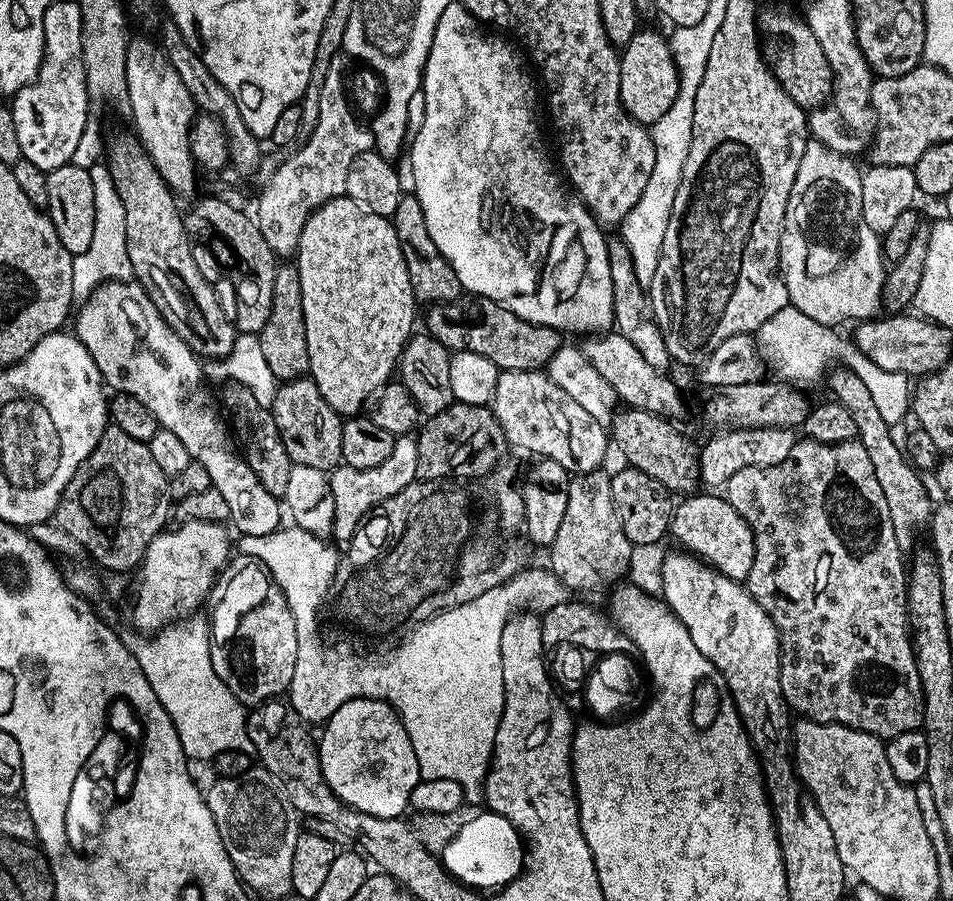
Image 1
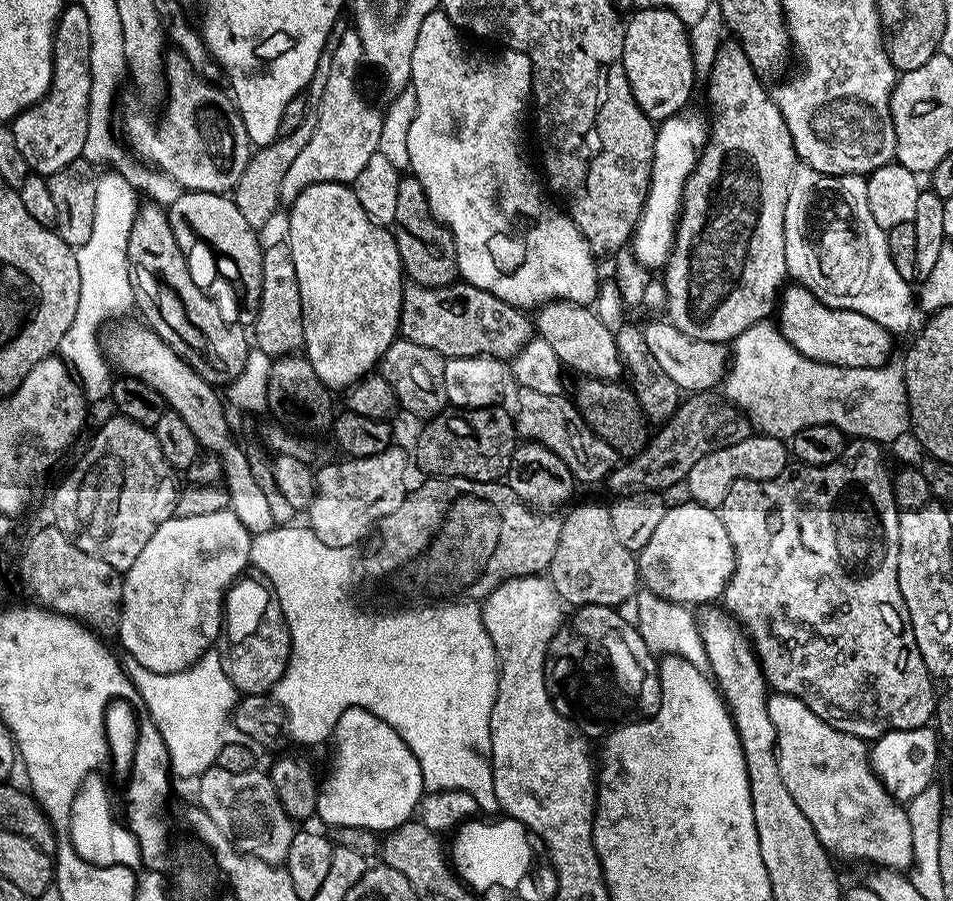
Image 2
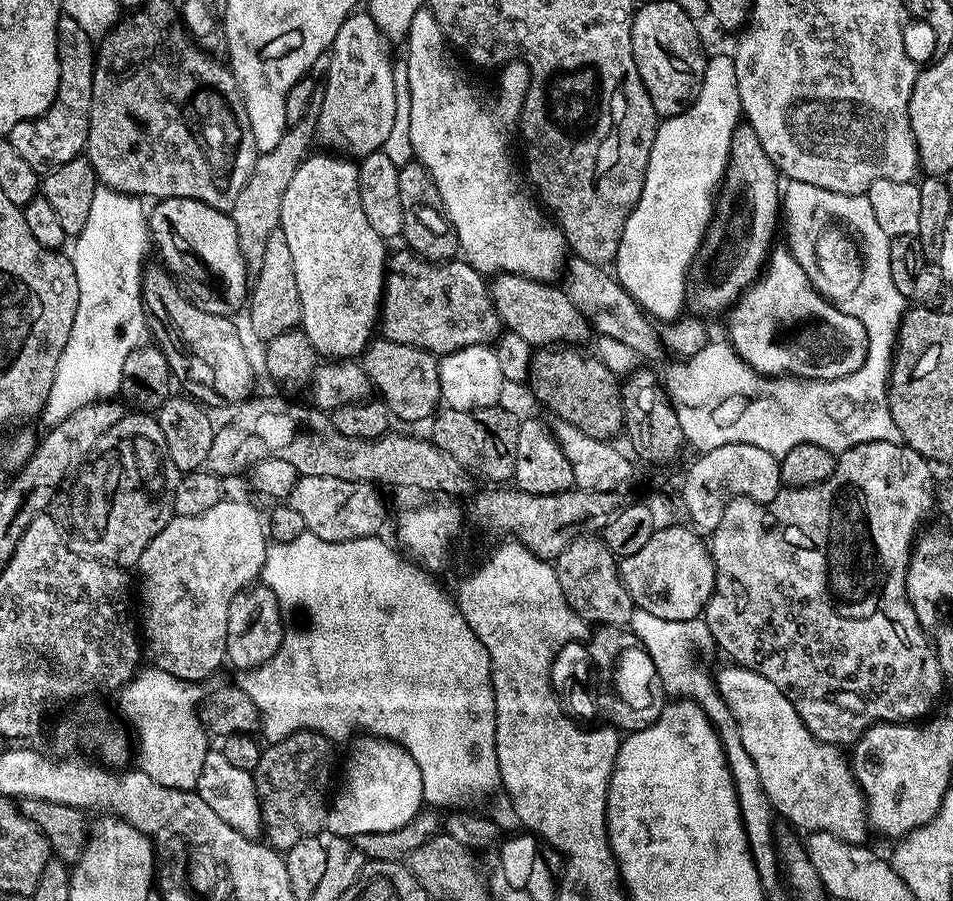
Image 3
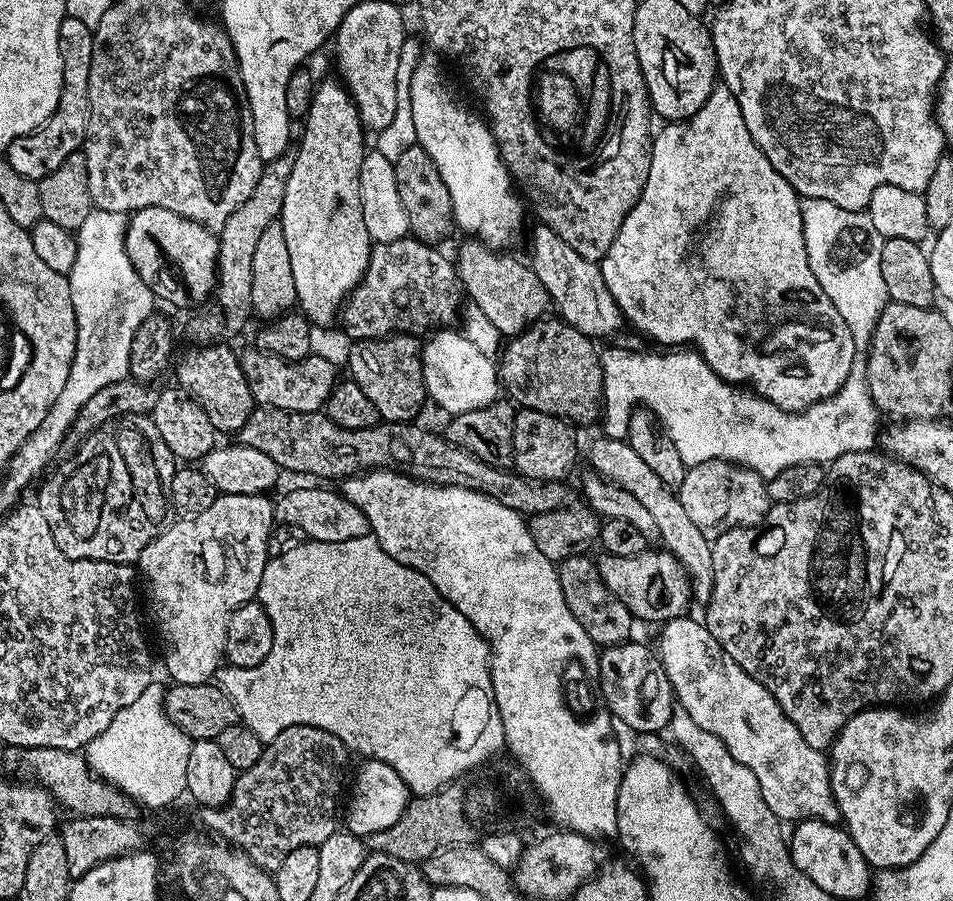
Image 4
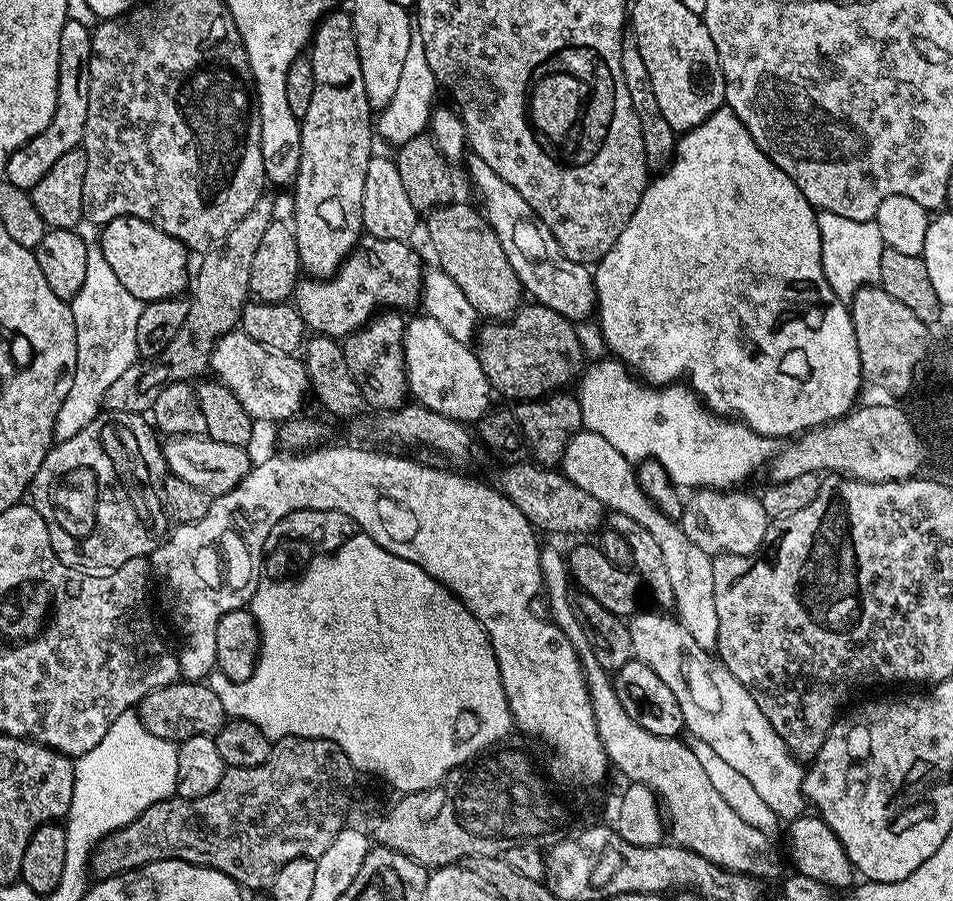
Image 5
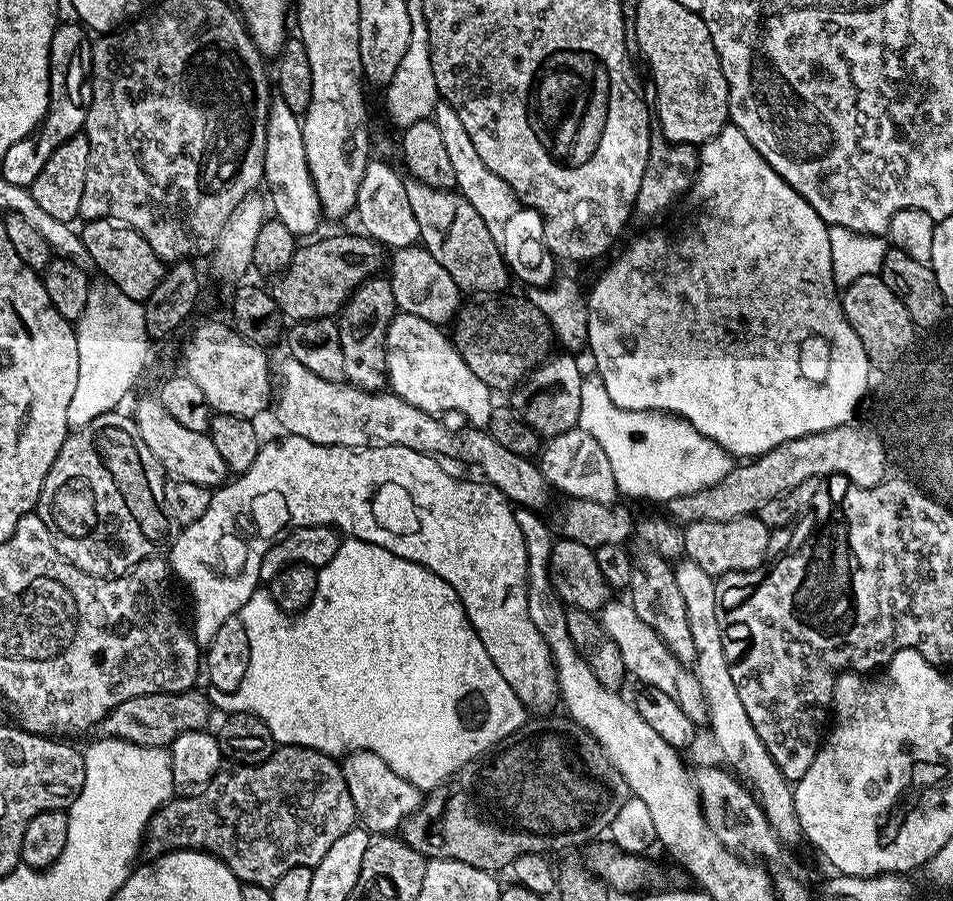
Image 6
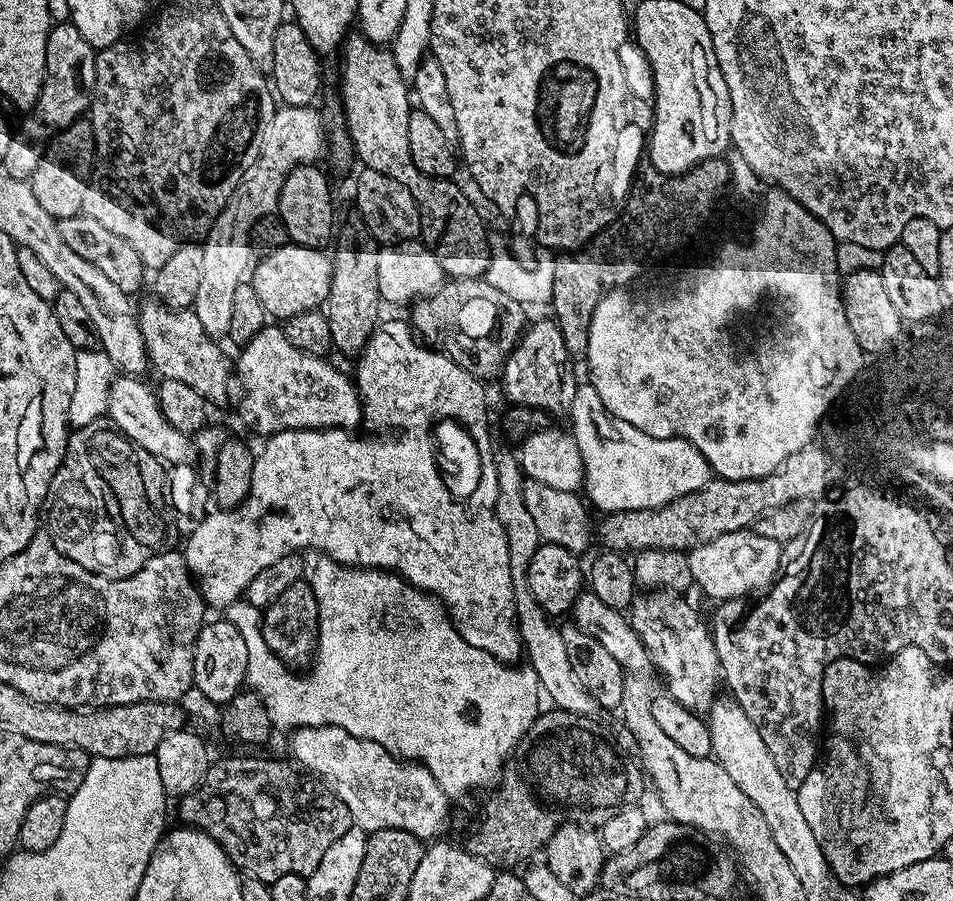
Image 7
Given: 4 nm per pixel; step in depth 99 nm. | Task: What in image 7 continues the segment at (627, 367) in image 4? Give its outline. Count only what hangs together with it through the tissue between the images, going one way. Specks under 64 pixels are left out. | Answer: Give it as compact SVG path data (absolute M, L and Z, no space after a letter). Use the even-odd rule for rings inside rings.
M590 382L581 383L577 387L570 419L572 419L570 431L572 437L578 442L578 450L582 454L584 463L586 496L593 505L596 503L601 508L599 510L601 513L661 508L664 504L674 502L674 498L682 498L694 490L706 486L708 481L713 479L714 473L709 468L706 458L689 440L654 438L650 434L630 426L630 422L622 422L604 409L602 398L598 398L598 394Z

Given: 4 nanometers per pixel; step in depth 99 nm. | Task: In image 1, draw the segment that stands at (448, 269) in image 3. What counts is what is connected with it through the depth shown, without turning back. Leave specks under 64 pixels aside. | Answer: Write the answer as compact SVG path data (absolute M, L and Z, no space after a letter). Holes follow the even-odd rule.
M461 298L451 300L449 304L433 304L427 312L427 335L452 352L482 354L482 358L490 358L490 362L506 372L543 369L562 346L561 333L557 329L526 322L493 300Z

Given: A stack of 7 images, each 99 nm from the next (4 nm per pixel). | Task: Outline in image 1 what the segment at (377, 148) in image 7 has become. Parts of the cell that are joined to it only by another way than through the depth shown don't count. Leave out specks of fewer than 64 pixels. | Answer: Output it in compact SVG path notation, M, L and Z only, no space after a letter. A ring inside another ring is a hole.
M609 330L603 334L592 334L587 337L588 340L582 344L584 357L610 382L614 390L617 401L623 402L629 408L641 408L647 412L652 412L656 416L665 416L668 418L677 418L684 412L684 400L680 397L680 392L676 389L676 384L671 380L671 375L654 370L626 338L615 330Z

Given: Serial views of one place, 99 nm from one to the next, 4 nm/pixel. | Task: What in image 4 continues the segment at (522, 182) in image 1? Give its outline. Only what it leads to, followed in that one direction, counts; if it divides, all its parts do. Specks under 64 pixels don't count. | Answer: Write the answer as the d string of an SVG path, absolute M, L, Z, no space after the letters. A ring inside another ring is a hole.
M421 55L410 78L410 107L417 131L416 143L434 158L438 174L442 174L442 182L446 182L446 190L450 190L455 227L489 248L500 250L508 246L504 244L510 243L512 236L523 230L526 204L508 189L513 187L514 181L500 159L491 128L452 93L451 86L444 81L440 63L439 55Z

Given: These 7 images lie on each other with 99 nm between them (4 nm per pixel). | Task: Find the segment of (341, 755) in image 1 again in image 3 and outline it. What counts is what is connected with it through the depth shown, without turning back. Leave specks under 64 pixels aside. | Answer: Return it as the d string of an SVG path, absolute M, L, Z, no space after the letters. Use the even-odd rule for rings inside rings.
M371 734L357 735L351 744L348 773L344 776L344 792L338 793L336 800L334 796L331 801L327 831L333 836L354 838L358 834L374 834L406 826L406 822L413 820L422 811L424 804L418 762L410 758L401 744Z

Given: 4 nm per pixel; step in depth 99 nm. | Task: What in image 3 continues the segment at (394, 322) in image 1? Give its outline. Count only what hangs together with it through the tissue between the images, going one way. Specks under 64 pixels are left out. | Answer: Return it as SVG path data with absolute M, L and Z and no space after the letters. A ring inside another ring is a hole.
M310 154L301 162L290 186L286 186L278 231L286 234L294 261L298 298L302 298L299 327L304 329L306 338L310 338L317 357L346 360L359 357L373 339L380 301L384 299L384 277L390 252L384 249L386 242L374 231L374 226L370 226L362 210L362 198L358 194L359 167L340 154L316 155Z

